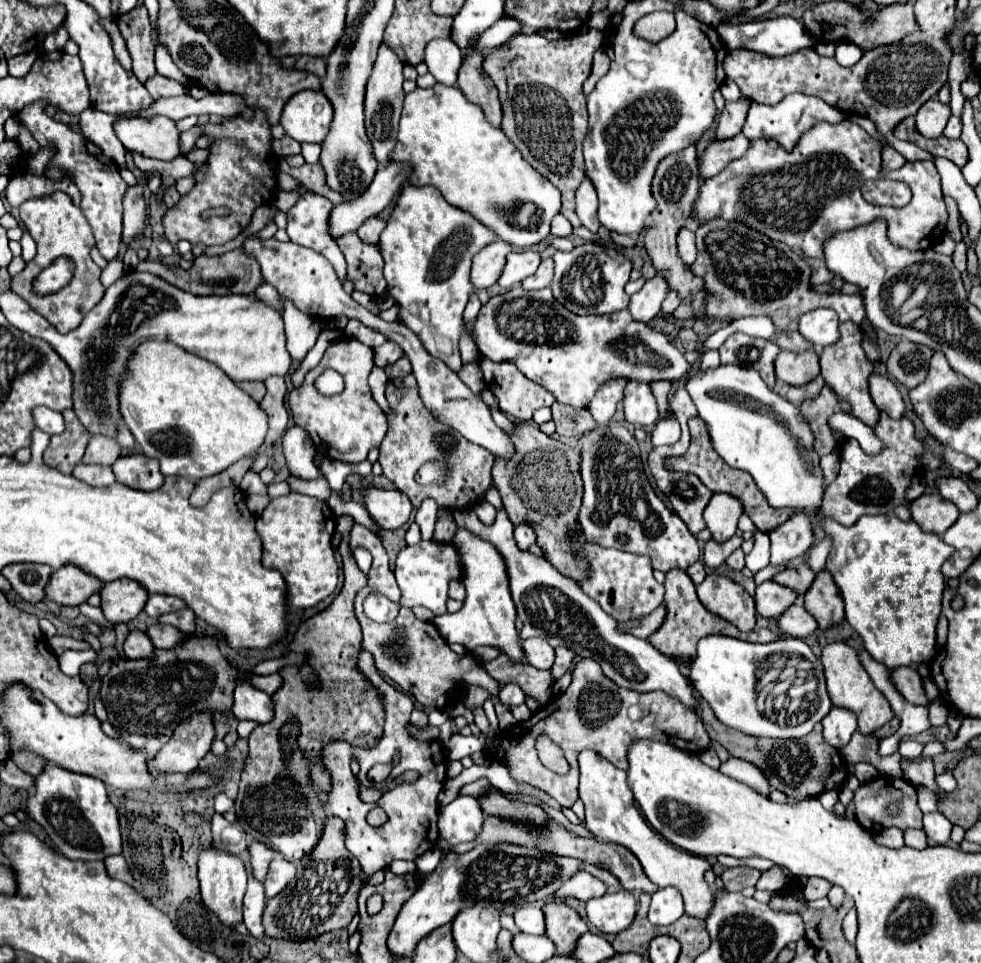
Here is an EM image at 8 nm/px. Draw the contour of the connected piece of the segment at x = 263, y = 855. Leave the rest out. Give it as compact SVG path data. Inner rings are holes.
M251 841L249 847L247 847L249 855L251 855L251 869L253 869L253 877L257 881L265 881L265 875L267 875L267 869L269 869L269 863L275 855L273 849L265 847L263 843L257 843L257 841Z

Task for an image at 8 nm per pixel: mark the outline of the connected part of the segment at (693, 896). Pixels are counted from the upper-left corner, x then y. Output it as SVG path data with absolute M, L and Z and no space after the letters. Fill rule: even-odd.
M581 751L579 755L581 767L581 783L579 783L579 797L585 803L585 827L599 839L611 841L627 847L643 865L645 875L659 887L677 887L685 901L685 913L693 917L705 919L709 915L709 907L713 907L713 891L705 883L705 871L713 869L709 861L703 857L691 855L673 847L665 841L657 831L653 831L639 809L635 807L633 791L627 785L627 773L613 767L605 757L597 755L595 751Z

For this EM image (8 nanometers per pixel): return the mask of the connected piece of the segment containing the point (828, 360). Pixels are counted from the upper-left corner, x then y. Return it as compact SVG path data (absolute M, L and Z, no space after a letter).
M841 323L841 339L821 353L821 377L825 379L827 387L833 389L833 393L839 397L839 401L849 403L851 415L861 419L865 425L875 427L879 423L879 411L869 395L869 375L873 373L873 365L869 363L863 347L861 347L861 329L855 323Z

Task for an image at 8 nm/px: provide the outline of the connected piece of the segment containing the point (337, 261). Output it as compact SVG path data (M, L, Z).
M305 191L299 201L289 209L287 235L293 243L315 249L317 253L327 257L335 267L339 279L345 279L345 259L335 239L329 239L329 227L325 227L325 219L329 219L331 209L333 203L327 197Z

